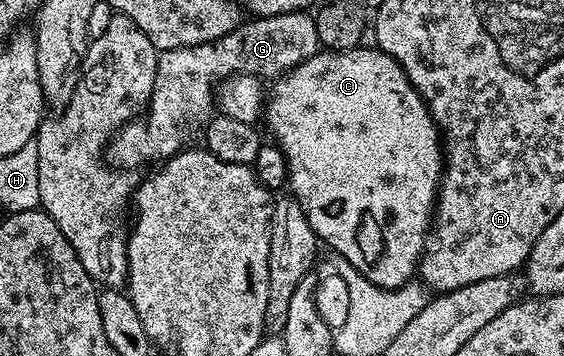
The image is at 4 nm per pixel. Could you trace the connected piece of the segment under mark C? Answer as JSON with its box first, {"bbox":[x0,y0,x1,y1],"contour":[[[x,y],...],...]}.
{"bbox":[263,47,443,288],"contour":[[[375,47],[373,49],[363,49],[363,48],[350,48],[348,52],[335,52],[332,50],[318,50],[311,58],[307,58],[299,66],[295,66],[291,71],[286,72],[285,75],[276,77],[272,81],[273,93],[271,91],[268,93],[267,99],[264,101],[263,107],[263,124],[273,131],[272,139],[276,141],[281,149],[281,153],[285,156],[285,161],[287,162],[287,170],[289,171],[289,178],[287,181],[287,188],[290,192],[292,199],[299,202],[299,206],[303,210],[303,214],[307,214],[307,222],[311,222],[311,230],[315,230],[318,241],[323,242],[329,248],[334,248],[338,253],[336,254],[340,259],[346,260],[347,263],[356,272],[363,274],[363,278],[367,278],[375,286],[380,288],[402,288],[403,285],[410,283],[414,279],[415,273],[417,271],[417,265],[421,263],[421,253],[425,251],[427,247],[427,237],[431,232],[431,217],[433,215],[433,210],[435,207],[435,201],[437,199],[437,189],[441,182],[441,177],[443,175],[443,141],[439,135],[439,129],[436,122],[431,118],[431,114],[427,110],[427,106],[423,102],[423,98],[415,90],[415,86],[411,86],[411,82],[407,78],[407,74],[399,66],[399,62],[395,62],[395,58],[391,58],[387,53],[381,51],[380,48]]]}

